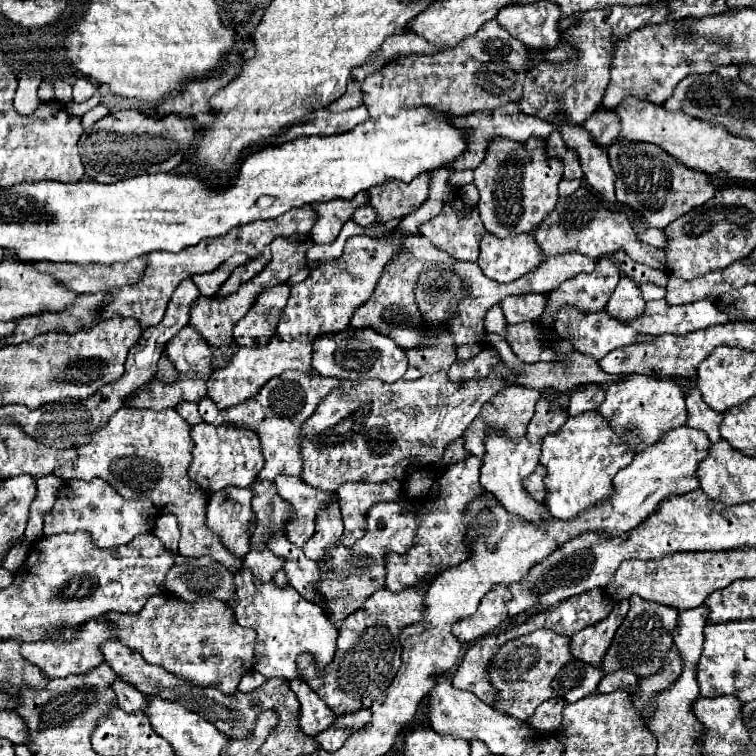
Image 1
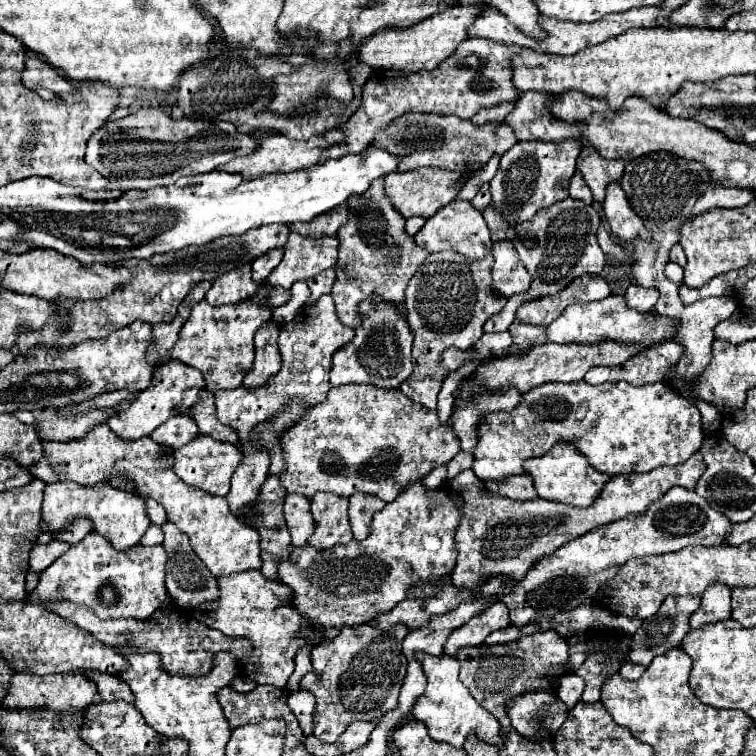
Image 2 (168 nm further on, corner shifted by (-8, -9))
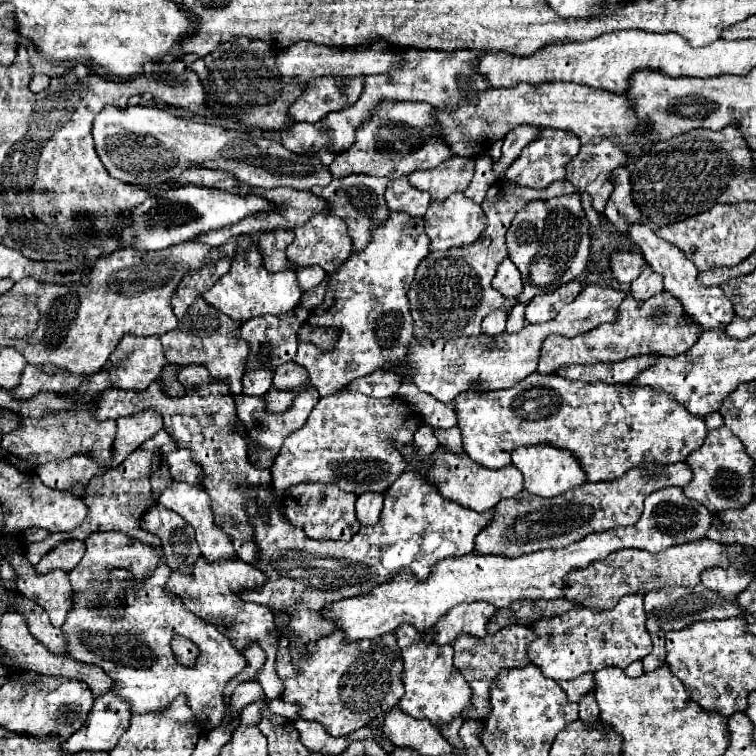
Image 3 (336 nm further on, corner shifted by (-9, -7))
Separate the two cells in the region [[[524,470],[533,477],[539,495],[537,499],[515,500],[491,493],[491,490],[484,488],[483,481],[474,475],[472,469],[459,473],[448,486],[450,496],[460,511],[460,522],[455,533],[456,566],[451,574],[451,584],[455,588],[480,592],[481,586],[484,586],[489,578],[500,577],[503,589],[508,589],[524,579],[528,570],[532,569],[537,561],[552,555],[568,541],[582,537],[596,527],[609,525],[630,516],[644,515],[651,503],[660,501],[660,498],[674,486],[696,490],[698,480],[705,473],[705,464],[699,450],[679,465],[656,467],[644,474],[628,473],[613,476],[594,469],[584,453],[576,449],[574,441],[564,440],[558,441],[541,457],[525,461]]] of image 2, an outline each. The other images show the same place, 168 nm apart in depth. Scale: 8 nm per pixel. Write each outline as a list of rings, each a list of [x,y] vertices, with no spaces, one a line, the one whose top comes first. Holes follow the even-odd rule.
[[[558,441],[541,457],[528,459],[524,463],[525,472],[533,477],[539,498],[557,501],[560,504],[577,508],[593,505],[613,475],[604,474],[594,469],[584,453],[576,449],[574,441]]]
[[[699,450],[679,465],[656,467],[644,474],[612,476],[593,505],[577,508],[541,498],[523,501],[498,496],[484,488],[483,481],[474,475],[472,469],[467,469],[448,486],[450,496],[460,511],[455,533],[457,559],[451,584],[459,590],[480,592],[489,578],[500,577],[503,589],[508,589],[524,579],[537,561],[552,555],[568,541],[582,537],[596,527],[644,515],[651,503],[660,501],[674,486],[696,490],[703,473],[704,458]]]

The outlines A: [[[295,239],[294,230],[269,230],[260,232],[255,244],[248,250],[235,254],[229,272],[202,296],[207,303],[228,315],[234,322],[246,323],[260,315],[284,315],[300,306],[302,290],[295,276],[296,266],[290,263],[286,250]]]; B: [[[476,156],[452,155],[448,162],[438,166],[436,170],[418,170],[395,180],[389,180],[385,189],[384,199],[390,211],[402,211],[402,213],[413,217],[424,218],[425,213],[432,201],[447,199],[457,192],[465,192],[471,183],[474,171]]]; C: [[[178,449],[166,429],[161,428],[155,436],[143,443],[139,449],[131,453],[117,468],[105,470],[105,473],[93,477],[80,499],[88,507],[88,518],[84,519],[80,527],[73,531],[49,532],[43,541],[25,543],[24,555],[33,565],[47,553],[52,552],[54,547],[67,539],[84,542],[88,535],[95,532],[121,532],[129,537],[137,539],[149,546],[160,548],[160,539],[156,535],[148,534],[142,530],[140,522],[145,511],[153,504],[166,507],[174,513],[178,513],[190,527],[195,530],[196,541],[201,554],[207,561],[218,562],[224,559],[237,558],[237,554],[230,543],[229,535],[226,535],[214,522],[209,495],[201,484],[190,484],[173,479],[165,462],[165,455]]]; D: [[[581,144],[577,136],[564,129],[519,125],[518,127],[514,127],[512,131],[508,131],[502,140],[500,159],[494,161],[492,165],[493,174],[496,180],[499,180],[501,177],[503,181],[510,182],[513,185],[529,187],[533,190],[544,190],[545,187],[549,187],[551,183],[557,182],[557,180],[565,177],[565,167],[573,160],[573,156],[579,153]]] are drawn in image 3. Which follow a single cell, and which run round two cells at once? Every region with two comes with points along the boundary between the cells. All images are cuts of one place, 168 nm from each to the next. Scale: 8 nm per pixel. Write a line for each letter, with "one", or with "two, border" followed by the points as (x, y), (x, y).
A: two, border (255, 244), (259, 245), (263, 263), (269, 270), (294, 269)
B: two, border (408, 176), (408, 179), (415, 186), (426, 191), (432, 200)
C: two, border (164, 455), (159, 451), (151, 461), (149, 481), (151, 496), (155, 502)
D: two, border (540, 128), (537, 136), (520, 151), (501, 173), (501, 176)

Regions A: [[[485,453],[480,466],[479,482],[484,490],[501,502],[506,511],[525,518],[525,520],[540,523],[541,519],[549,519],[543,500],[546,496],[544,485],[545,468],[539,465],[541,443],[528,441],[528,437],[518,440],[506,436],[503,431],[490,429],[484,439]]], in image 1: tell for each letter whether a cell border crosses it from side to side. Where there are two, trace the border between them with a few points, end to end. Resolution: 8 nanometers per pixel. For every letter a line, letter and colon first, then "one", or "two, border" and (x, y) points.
A: two, border (538, 464), (522, 481), (522, 484), (524, 490), (530, 496), (542, 503)

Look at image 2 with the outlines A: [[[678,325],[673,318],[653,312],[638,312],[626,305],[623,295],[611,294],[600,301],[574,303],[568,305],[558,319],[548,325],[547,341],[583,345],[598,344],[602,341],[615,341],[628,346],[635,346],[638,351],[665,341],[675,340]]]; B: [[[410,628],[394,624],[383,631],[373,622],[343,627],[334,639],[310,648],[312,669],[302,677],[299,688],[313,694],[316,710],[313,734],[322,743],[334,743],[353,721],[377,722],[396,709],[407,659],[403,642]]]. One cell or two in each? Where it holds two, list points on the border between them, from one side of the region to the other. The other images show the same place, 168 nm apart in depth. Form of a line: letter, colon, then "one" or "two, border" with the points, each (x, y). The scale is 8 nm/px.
A: one
B: one

